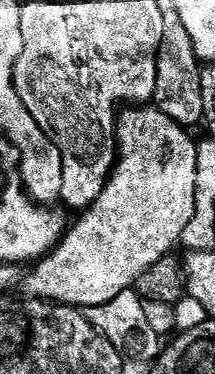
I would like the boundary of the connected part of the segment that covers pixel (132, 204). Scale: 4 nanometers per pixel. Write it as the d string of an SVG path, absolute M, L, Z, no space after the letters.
M135 104L130 108L124 109L118 115L117 125L115 127L115 141L117 143L117 161L114 170L111 171L107 178L105 188L101 192L101 196L97 196L97 200L93 205L87 207L78 215L79 218L75 222L75 227L68 229L64 233L62 242L46 255L34 267L35 271L31 275L24 277L21 282L23 286L22 293L29 298L39 298L43 302L58 302L60 306L74 306L76 308L90 308L93 306L104 306L113 301L117 296L127 294L128 291L138 283L139 277L149 268L153 268L153 264L157 264L157 260L168 257L172 253L171 250L182 243L182 233L192 220L197 204L197 170L198 170L198 145L196 139L191 139L188 127L177 124L177 120L169 120L169 116L165 116L165 112L161 112L158 106L154 104Z

